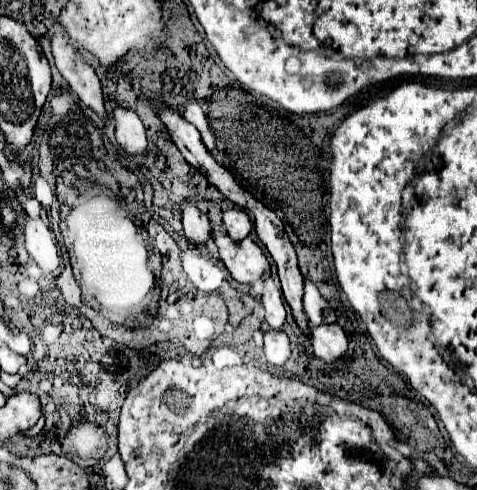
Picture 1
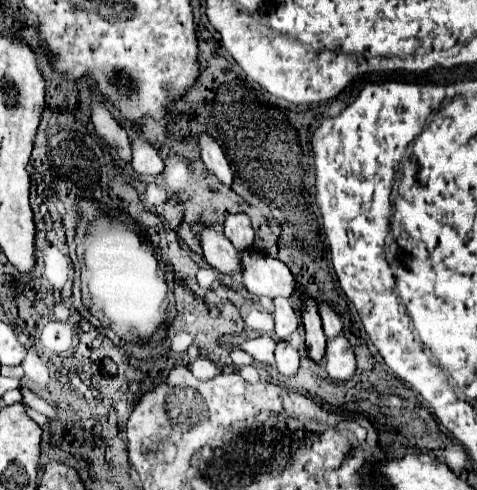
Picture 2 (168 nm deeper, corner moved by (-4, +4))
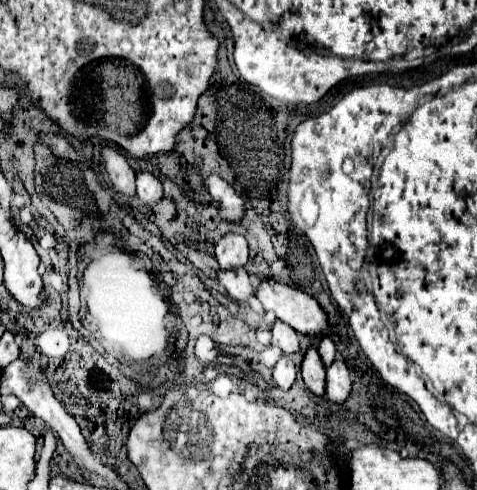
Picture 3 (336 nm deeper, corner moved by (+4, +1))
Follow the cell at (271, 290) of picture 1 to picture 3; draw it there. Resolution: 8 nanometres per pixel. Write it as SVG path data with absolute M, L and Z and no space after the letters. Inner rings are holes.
M276 319L270 331L272 331L272 345L274 345L274 347L280 347L286 355L296 353L296 351L300 349L298 333L296 333L292 327L288 327L284 321Z

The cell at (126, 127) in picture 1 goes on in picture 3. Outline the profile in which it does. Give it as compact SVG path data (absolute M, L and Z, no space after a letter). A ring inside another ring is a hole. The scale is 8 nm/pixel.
M150 171L136 173L136 195L146 203L156 203L162 197L162 183Z

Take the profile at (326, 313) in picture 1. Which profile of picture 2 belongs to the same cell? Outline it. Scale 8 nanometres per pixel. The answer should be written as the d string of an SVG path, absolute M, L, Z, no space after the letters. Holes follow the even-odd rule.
M328 304L320 306L320 318L322 318L322 326L324 326L324 332L326 332L328 340L336 338L342 332L342 322Z

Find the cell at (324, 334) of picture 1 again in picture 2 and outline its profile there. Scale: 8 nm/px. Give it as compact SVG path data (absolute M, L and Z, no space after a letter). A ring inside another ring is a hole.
M340 334L334 340L328 340L328 348L326 348L326 356L324 356L324 368L334 382L346 382L354 376L356 358L354 358L354 350L350 348L344 334Z

